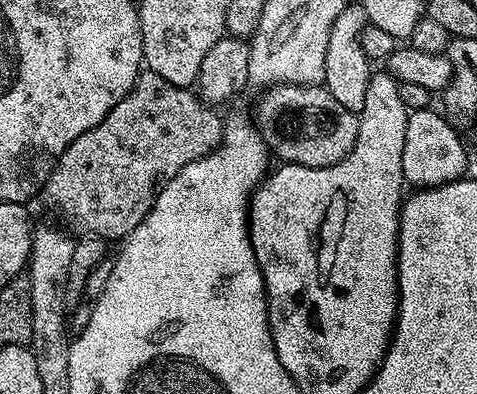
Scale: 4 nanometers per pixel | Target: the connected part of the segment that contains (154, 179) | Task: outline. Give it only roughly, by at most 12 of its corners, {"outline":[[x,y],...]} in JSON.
{"outline":[[149,70],[54,161],[44,197],[121,241],[223,117]]}

